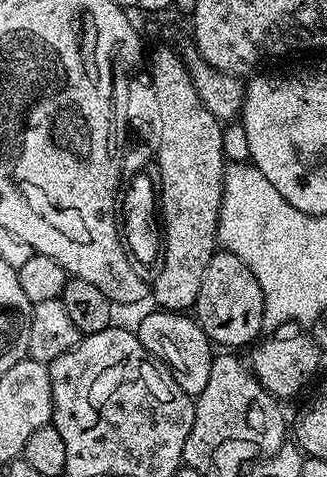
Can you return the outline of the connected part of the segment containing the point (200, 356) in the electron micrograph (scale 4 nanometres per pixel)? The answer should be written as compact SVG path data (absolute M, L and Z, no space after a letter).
M153 311L157 313L149 313L141 322L135 326L137 337L143 343L145 350L153 357L157 358L162 365L166 365L171 371L171 375L175 379L175 383L179 383L179 387L189 397L196 398L203 391L203 387L207 387L207 379L211 376L211 363L215 356L214 346L209 340L209 336L201 330L201 326L197 324L192 316L186 315L181 311Z

